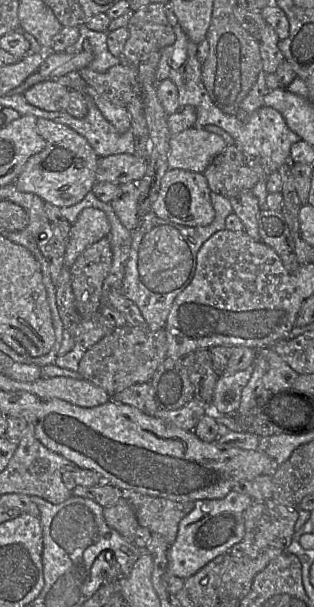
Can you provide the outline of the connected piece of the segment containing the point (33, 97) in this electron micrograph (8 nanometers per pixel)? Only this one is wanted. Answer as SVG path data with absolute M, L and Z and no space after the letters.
M43 81L27 89L23 96L29 104L39 109L59 112L64 108L68 91L68 88L56 81Z

